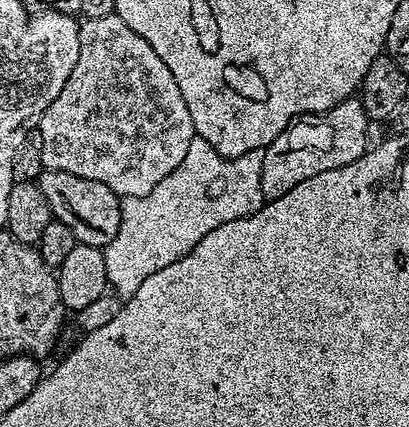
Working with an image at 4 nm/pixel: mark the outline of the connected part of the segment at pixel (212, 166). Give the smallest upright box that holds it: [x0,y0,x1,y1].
[104,137,265,299]

